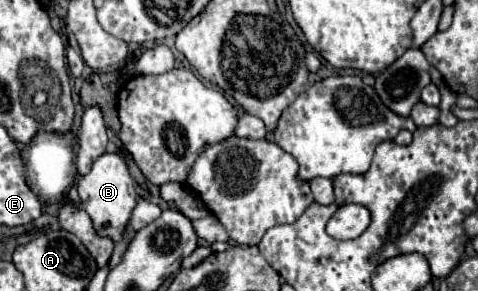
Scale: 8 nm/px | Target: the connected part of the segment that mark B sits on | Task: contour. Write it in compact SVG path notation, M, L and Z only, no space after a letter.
M102 153L88 175L78 179L78 195L82 201L84 211L90 215L98 235L108 235L114 241L120 241L130 219L130 213L136 205L136 181L128 173L124 159L118 153Z

